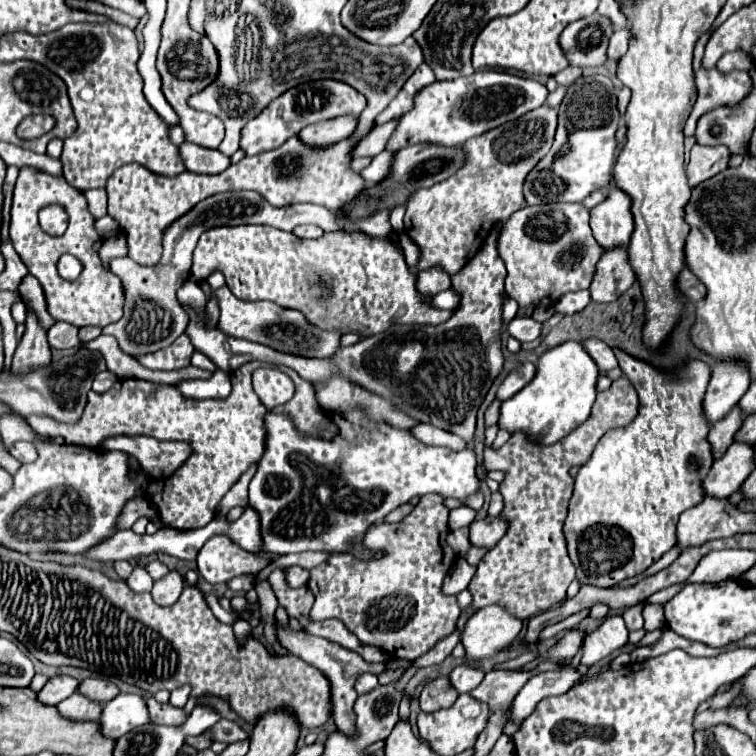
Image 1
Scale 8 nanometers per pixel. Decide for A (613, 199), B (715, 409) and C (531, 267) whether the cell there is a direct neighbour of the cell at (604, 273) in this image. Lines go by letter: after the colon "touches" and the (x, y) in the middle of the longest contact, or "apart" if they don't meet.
A: touches (616, 246)
B: apart
C: touches (596, 269)

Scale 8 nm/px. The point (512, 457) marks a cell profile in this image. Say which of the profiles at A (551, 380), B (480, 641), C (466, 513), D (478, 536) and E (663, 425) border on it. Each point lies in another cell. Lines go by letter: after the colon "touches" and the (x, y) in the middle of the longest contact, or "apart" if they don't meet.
A: touches (561, 438)
B: touches (504, 608)
C: apart
D: touches (503, 534)
E: touches (617, 426)

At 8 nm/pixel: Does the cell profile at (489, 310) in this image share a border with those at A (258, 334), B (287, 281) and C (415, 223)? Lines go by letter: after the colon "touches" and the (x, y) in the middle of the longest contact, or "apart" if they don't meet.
A: touches (274, 348)
B: touches (410, 324)
C: touches (475, 254)

